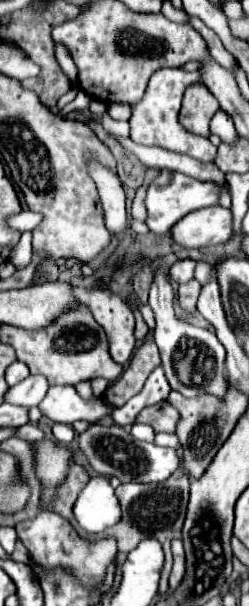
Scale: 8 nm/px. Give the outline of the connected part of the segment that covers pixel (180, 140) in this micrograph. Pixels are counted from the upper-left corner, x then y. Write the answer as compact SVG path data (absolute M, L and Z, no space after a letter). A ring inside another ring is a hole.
M162 68L160 72L154 72L148 82L144 98L138 104L132 104L130 138L136 144L162 146L166 150L192 156L200 162L212 162L212 158L216 156L217 147L208 138L186 132L179 123L180 102L182 102L184 90L198 82L202 82L200 72L186 72L182 68Z

